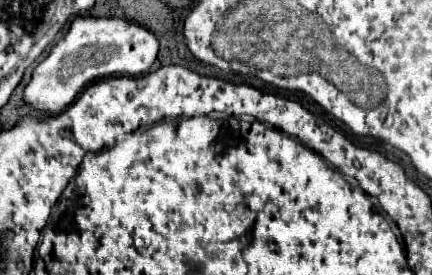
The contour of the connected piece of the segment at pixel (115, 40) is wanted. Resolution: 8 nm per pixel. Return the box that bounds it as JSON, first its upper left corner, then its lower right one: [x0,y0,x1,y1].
[24,16,158,114]

